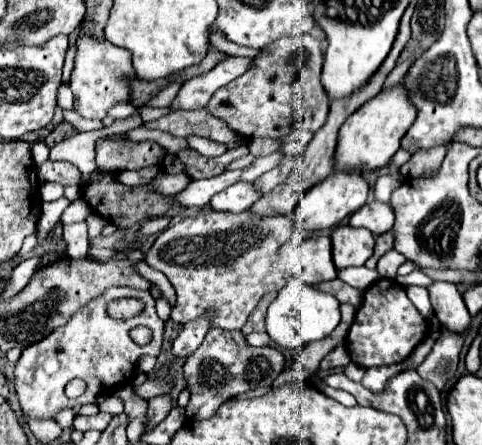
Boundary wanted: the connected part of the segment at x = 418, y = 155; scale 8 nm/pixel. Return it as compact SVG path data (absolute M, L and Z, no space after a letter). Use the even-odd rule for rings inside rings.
M433 146L427 150L417 150L411 156L411 160L401 166L401 174L403 176L429 176L441 166L445 152L447 152L445 146Z

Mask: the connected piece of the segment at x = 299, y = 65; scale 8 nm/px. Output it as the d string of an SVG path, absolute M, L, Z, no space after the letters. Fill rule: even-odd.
M309 34L281 36L273 44L261 48L243 76L221 86L205 110L223 120L243 140L281 138L295 130L315 134L329 114L329 98L321 92L319 82L321 66L323 52L317 38Z

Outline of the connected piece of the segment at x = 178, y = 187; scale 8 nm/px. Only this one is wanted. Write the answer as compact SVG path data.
M163 174L161 178L153 180L151 184L155 186L155 190L159 190L159 192L163 192L163 194L177 194L177 192L181 192L181 190L187 188L189 178L187 178L187 176L181 176L181 174L179 174L179 176Z

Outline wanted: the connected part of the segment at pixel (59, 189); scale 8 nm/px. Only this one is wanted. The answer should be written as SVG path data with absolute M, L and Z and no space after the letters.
M47 182L45 186L41 186L41 200L43 202L53 202L53 200L57 200L61 196L63 196L63 186L61 184Z

